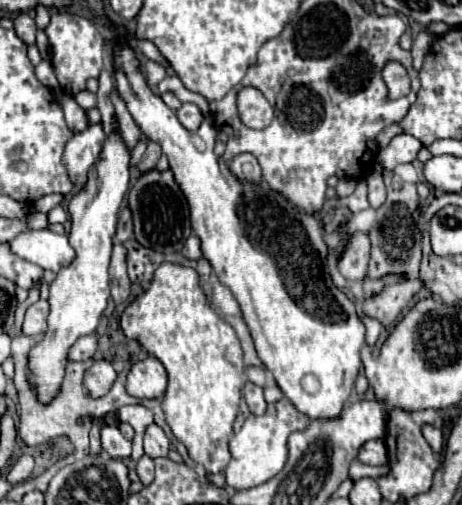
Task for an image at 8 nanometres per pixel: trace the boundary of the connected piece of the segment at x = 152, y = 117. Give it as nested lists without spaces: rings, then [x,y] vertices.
[[[125,38],[119,40],[117,58],[115,58],[113,70],[115,70],[115,80],[117,80],[117,92],[125,98],[127,108],[129,108],[131,116],[135,118],[135,122],[139,124],[141,132],[143,132],[149,140],[161,144],[163,154],[169,158],[169,168],[171,168],[173,174],[175,174],[175,182],[181,186],[181,190],[183,190],[183,194],[185,194],[185,198],[187,198],[187,202],[189,202],[191,226],[193,226],[193,232],[201,238],[203,256],[209,260],[209,264],[211,264],[213,270],[217,272],[219,282],[221,282],[223,286],[227,286],[227,288],[231,290],[231,294],[235,296],[235,300],[239,302],[239,308],[241,308],[241,312],[243,312],[243,320],[245,320],[245,324],[247,324],[249,330],[251,330],[251,336],[253,336],[253,342],[255,342],[255,350],[257,350],[261,362],[263,362],[265,368],[275,376],[277,386],[283,390],[283,394],[293,402],[293,406],[295,406],[301,414],[309,416],[311,420],[333,420],[333,418],[339,418],[339,416],[341,416],[341,410],[343,410],[343,406],[345,406],[345,402],[347,402],[347,398],[349,398],[349,394],[351,394],[351,390],[353,390],[353,386],[355,386],[355,378],[357,378],[357,374],[359,374],[359,368],[361,368],[361,356],[359,356],[359,352],[361,352],[361,346],[365,344],[365,324],[363,324],[361,316],[357,314],[357,306],[355,306],[355,304],[353,304],[353,302],[335,286],[335,284],[333,284],[333,280],[331,280],[331,276],[329,276],[329,268],[327,268],[327,244],[325,244],[325,228],[323,228],[327,220],[325,220],[325,218],[319,220],[319,218],[315,218],[315,216],[303,212],[301,208],[293,206],[281,192],[273,190],[273,188],[267,186],[265,182],[241,182],[237,176],[233,176],[231,170],[227,168],[227,162],[223,160],[223,156],[217,156],[214,152],[218,131],[211,118],[205,117],[203,126],[201,126],[197,132],[191,132],[191,130],[183,128],[183,124],[179,122],[177,114],[175,114],[173,110],[169,110],[169,108],[165,106],[165,102],[147,86],[147,82],[145,82],[145,78],[143,78],[143,72],[141,72],[141,64],[139,64],[139,60],[137,60],[137,54],[135,54],[135,50],[125,42]]]

